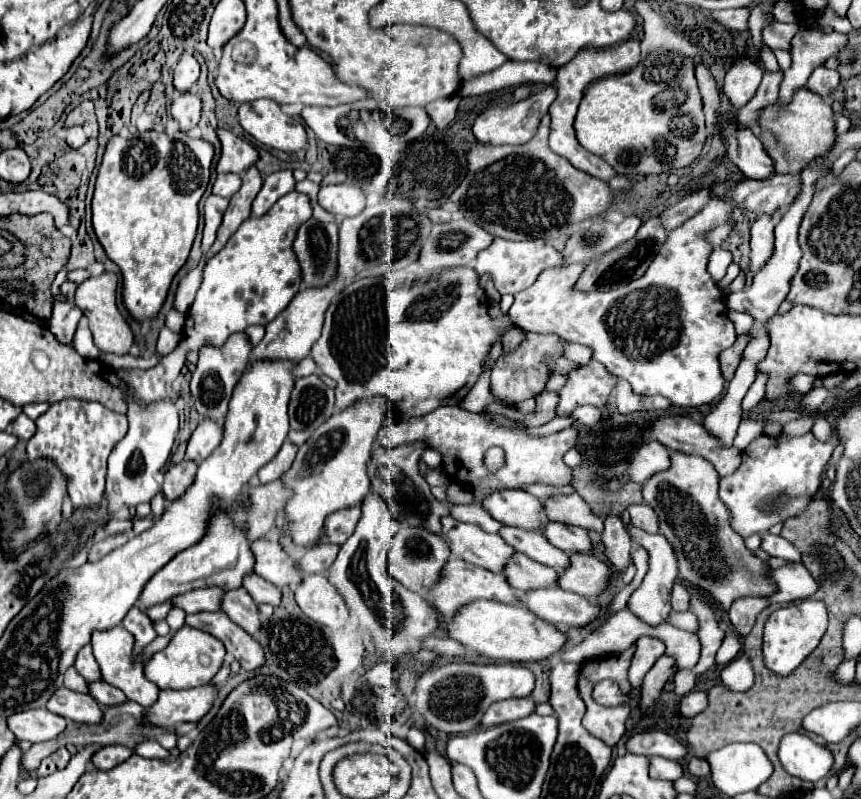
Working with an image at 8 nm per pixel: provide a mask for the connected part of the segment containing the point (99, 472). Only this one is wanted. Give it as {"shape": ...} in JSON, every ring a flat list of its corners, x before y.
{"shape":[[66,399,52,403,50,409,36,419,36,427,36,435,28,441,28,459,48,459,62,471,74,507,98,505,106,487,106,461,128,431,126,415,114,413,94,401]]}

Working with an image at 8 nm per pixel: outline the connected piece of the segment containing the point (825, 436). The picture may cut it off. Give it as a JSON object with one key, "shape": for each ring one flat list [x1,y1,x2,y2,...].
{"shape":[[820,417,814,419,814,427,812,427,812,433,820,439,820,441,828,441,832,437,832,427,828,421,822,421]]}

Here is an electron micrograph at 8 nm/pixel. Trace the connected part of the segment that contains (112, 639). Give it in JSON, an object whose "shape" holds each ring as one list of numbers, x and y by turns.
{"shape":[[112,627,106,631,94,631,92,633,92,649,94,649,94,657,100,665,102,671,102,679,114,687,118,687,130,701,136,701,138,705,142,705,144,709,152,707,158,699,158,687,154,687,154,683,148,681,142,673,142,663,140,661,132,661,132,647,134,647,134,637,122,627]]}

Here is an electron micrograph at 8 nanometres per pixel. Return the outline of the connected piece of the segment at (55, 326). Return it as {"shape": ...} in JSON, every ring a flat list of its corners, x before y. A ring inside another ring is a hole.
{"shape":[[64,281,60,287,60,293,66,297,64,301,54,299,52,305,52,317,48,321,50,331,68,347,74,347,74,333,78,329,78,323,82,319,82,311,74,303,74,291,76,285,72,281]]}

